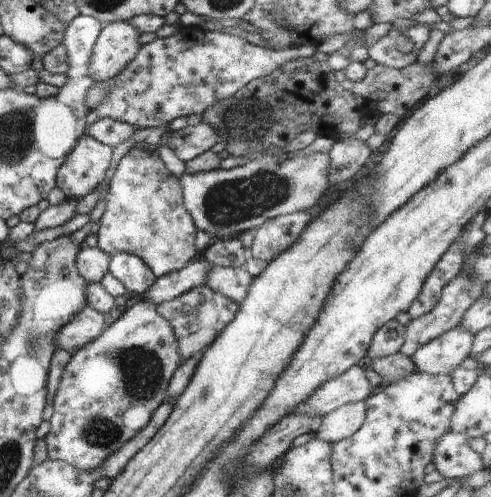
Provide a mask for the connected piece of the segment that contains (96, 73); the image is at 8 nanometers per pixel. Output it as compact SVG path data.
M129 21L104 25L90 58L90 76L94 81L108 81L122 72L140 51L140 30Z

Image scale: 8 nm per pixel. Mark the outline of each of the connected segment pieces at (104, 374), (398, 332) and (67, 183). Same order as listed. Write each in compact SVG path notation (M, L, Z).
M148 299L123 311L122 316L102 332L91 344L73 352L72 358L60 376L54 392L54 412L49 420L50 430L44 440L48 459L60 460L82 472L102 468L104 462L130 441L152 419L156 408L167 398L166 392L181 359L178 340L168 320L156 311Z
M395 319L384 324L384 326L380 326L373 335L366 361L399 352L400 346L404 344L404 332L404 326L400 325Z
M83 135L57 171L56 187L67 199L83 199L92 193L106 176L113 149Z

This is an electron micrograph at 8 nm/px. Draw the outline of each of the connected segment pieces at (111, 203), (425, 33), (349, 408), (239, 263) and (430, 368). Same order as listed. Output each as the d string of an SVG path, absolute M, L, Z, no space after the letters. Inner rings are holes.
M133 147L117 165L110 180L106 210L98 230L98 247L109 256L128 252L139 257L157 278L180 271L196 258L195 237L197 229L183 204L181 182L170 174L157 152Z
M421 24L406 30L391 29L388 35L367 47L369 58L377 65L405 68L417 62L430 34L431 31Z
M365 402L349 403L322 417L322 424L316 436L333 445L338 440L348 438L357 432L364 420Z
M239 236L215 241L203 253L212 267L243 267L251 258L250 250L244 247Z
M462 324L426 342L411 357L417 372L452 375L454 368L471 357L474 334Z

